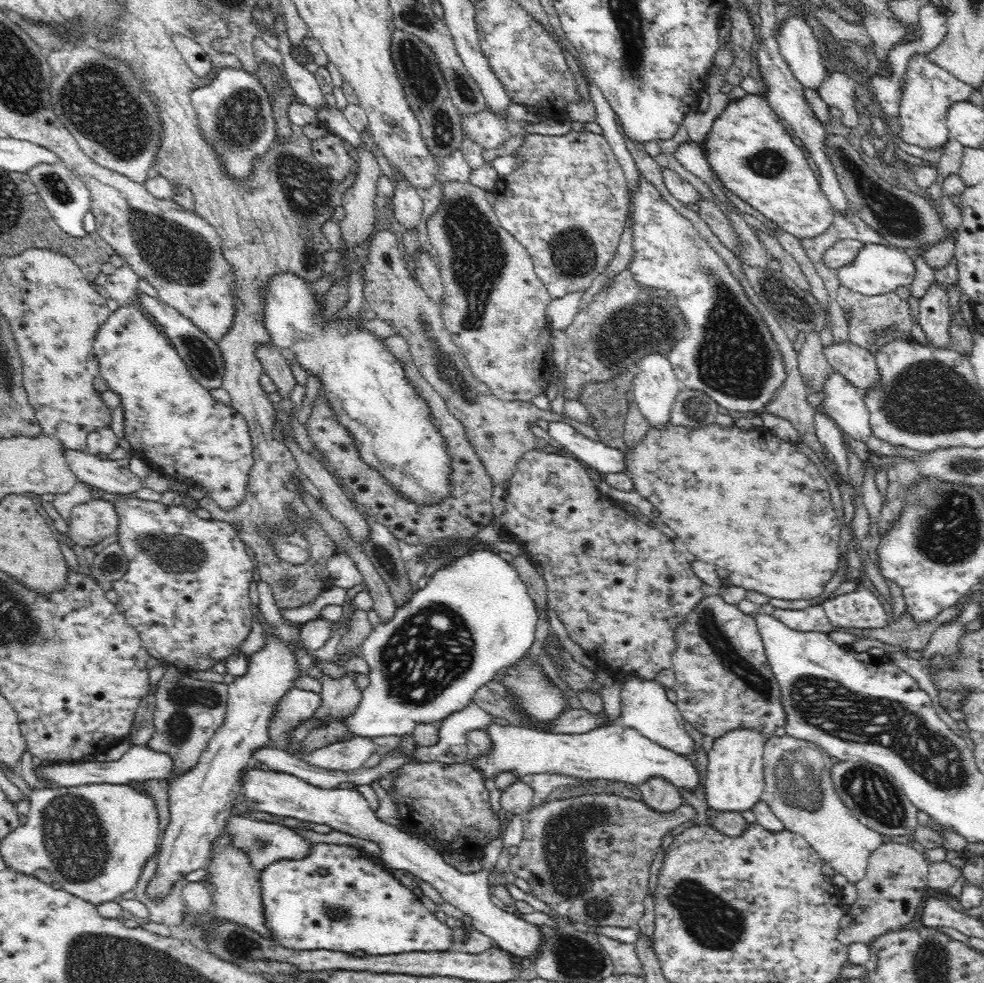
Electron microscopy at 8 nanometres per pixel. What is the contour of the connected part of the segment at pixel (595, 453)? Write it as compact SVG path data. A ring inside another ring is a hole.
M548 423L546 430L566 451L574 453L580 461L605 476L626 473L625 452L608 448L599 441L591 440L567 426L566 423Z

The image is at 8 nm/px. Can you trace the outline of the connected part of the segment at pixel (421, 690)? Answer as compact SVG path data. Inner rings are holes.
M474 550L470 554L458 556L452 564L450 562L444 564L438 572L434 572L434 578L428 580L428 584L418 594L414 594L414 598L410 602L407 602L402 608L396 609L390 620L380 621L375 626L378 632L368 636L361 649L360 655L370 664L370 688L361 692L361 701L357 706L357 711L347 720L348 725L350 725L350 731L358 737L369 739L404 734L408 734L408 737L413 737L415 729L421 723L428 723L428 725L433 725L439 729L442 728L442 724L444 724L443 722L446 719L452 718L454 714L464 712L466 708L470 708L470 705L474 703L474 695L482 687L495 681L494 678L500 670L515 666L518 661L526 656L530 649L535 648L538 614L536 614L536 606L534 606L532 598L528 596L526 584L524 584L524 580L520 576L523 575L516 572L512 564L504 562L504 559L498 557L498 555L494 556L492 552L484 552L484 550Z

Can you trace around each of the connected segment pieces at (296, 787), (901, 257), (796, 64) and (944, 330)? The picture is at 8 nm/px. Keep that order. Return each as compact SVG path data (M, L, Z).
M256 765L243 772L241 778L241 794L244 794L249 810L260 810L276 816L290 817L306 822L320 823L332 826L337 831L352 835L364 840L371 840L381 848L379 860L390 869L402 870L415 878L417 881L432 884L446 902L450 902L458 910L464 912L468 917L470 926L490 937L494 945L507 951L518 958L532 958L538 953L543 942L543 937L538 926L526 922L516 914L504 912L496 905L490 893L491 882L488 880L489 870L497 864L505 853L505 841L508 830L507 818L511 814L505 812L506 822L500 822L500 837L491 840L484 847L483 858L480 860L484 870L465 874L448 865L443 855L432 850L432 847L424 843L423 839L409 835L397 827L388 825L376 817L376 810L368 804L368 801L350 786L342 789L326 790L306 783L304 779L294 774L282 771L262 770Z
M866 243L856 254L855 259L845 267L836 270L838 284L864 296L876 296L895 292L900 286L909 287L915 277L915 264L901 248Z
M790 16L777 34L782 56L804 88L818 92L832 69L825 64L816 28L800 18Z
M934 283L919 300L917 317L920 326L928 336L929 346L934 346L936 349L949 348L951 344L952 310L948 291L950 287Z

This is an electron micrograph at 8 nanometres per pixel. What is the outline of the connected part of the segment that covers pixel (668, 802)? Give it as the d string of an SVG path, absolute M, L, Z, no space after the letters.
M654 777L638 785L642 800L647 806L663 813L675 811L684 804L680 788L674 786L667 778Z

